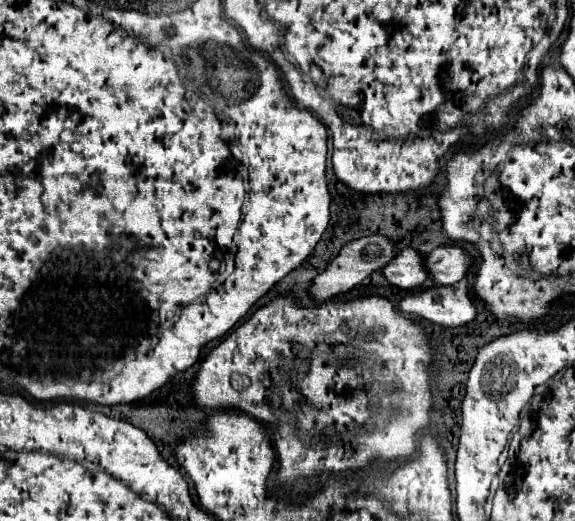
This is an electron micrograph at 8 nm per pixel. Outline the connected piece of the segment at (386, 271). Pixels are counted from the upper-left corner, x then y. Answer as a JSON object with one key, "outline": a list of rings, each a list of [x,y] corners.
{"outline":[[[405,248],[387,266],[381,268],[381,274],[387,278],[389,284],[411,290],[427,280],[425,268],[421,268],[421,258],[423,256],[417,250]]]}

